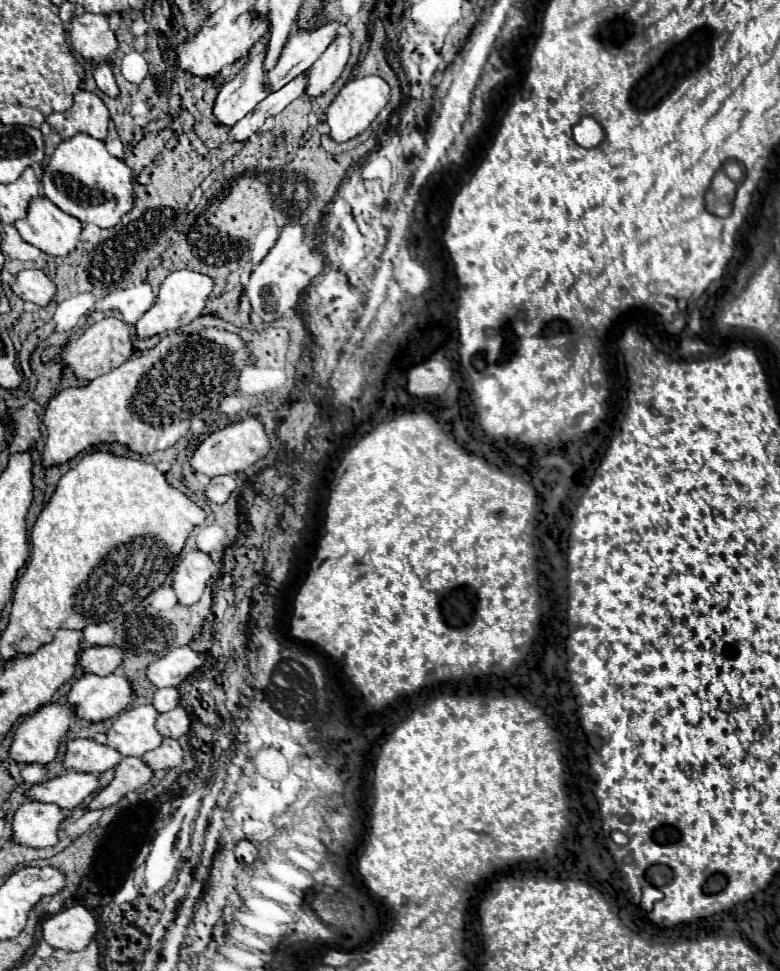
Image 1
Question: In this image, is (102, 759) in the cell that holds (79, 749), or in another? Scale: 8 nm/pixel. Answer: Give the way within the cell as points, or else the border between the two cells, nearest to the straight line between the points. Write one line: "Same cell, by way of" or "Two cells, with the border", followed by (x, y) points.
Same cell, by way of (93, 746)

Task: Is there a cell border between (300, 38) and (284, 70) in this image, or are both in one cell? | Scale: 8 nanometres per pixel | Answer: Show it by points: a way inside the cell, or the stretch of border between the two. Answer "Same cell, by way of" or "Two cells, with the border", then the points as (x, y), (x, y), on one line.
Same cell, by way of (290, 54)

